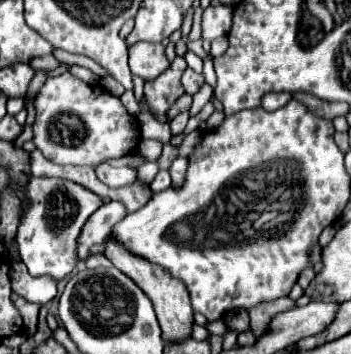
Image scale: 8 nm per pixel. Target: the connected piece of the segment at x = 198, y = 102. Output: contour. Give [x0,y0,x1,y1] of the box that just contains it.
[189,84,213,118]

